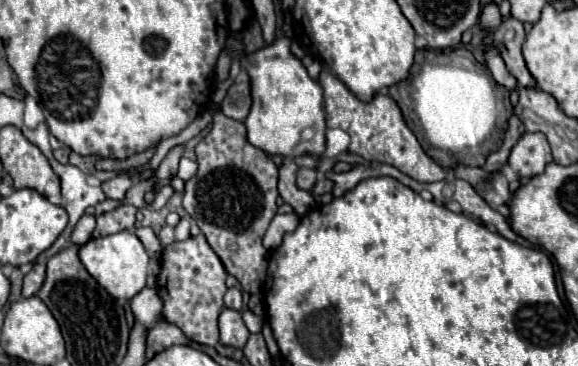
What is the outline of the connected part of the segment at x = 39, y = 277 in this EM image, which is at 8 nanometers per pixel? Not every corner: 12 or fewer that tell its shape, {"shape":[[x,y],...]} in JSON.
{"shape":[[33,264],[23,278],[23,298],[37,294],[45,266]]}

